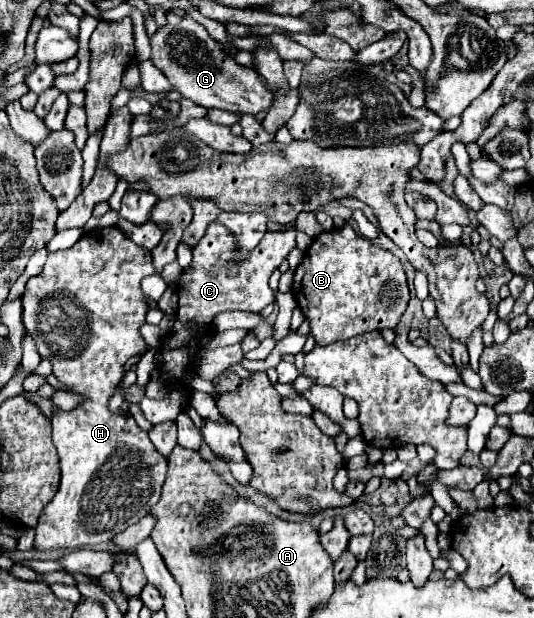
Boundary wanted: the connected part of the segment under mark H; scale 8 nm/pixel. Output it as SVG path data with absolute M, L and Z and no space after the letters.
M116 226L86 232L70 250L50 252L44 270L38 278L30 278L22 296L22 322L36 340L42 358L54 366L54 376L68 386L70 392L86 396L86 402L70 412L54 410L52 440L60 456L60 488L52 502L42 510L34 538L36 550L74 550L84 546L98 546L112 540L118 532L144 518L160 500L160 490L166 480L166 458L158 454L130 414L112 414L108 400L124 376L124 364L132 356L144 356L148 344L140 336L140 326L146 322L146 296L140 290L140 280L154 274L152 256L146 248L134 244Z

